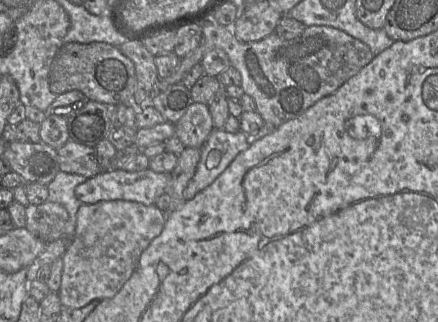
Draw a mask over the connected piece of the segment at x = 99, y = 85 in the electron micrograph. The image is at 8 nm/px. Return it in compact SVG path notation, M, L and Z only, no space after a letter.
M64 43L51 65L49 88L56 95L70 90L78 90L88 100L108 105L129 104L132 103L135 91L134 64L118 46L109 43Z

